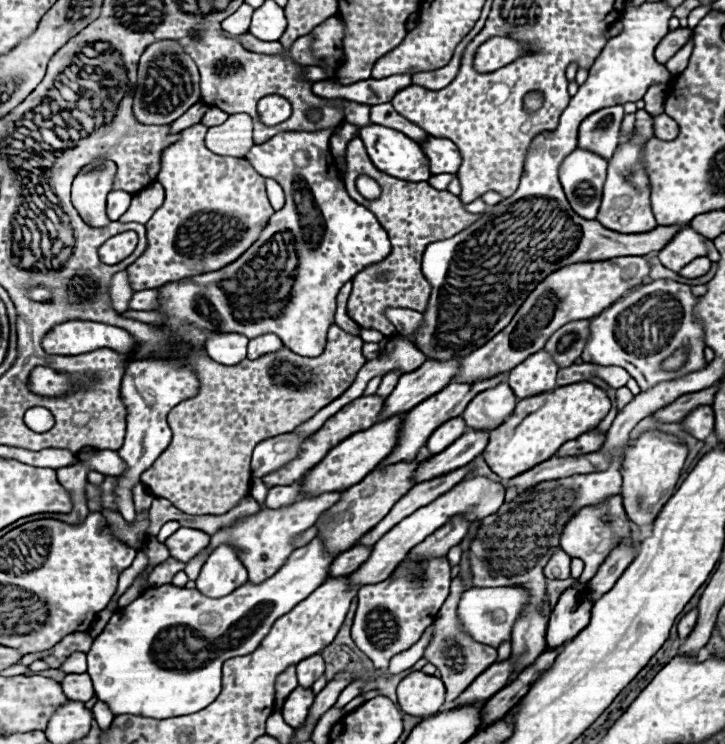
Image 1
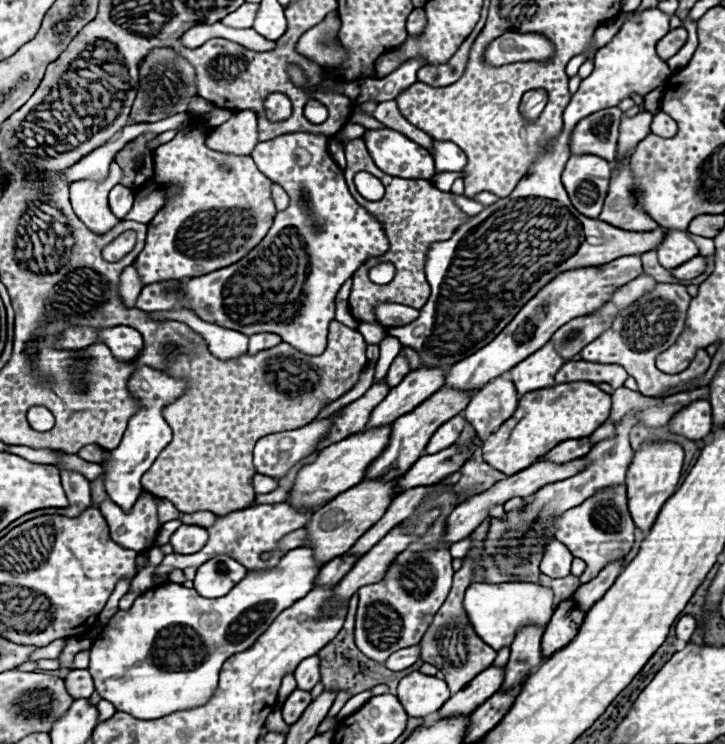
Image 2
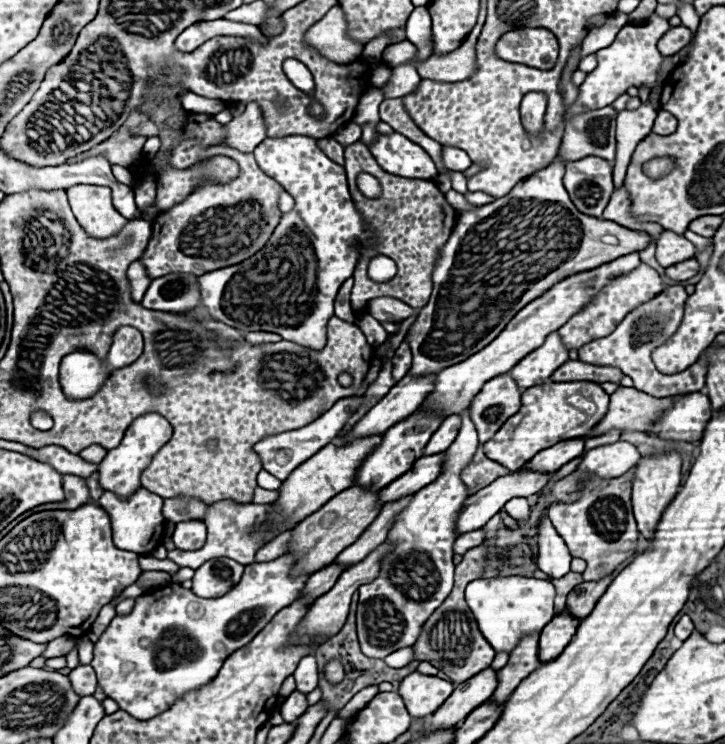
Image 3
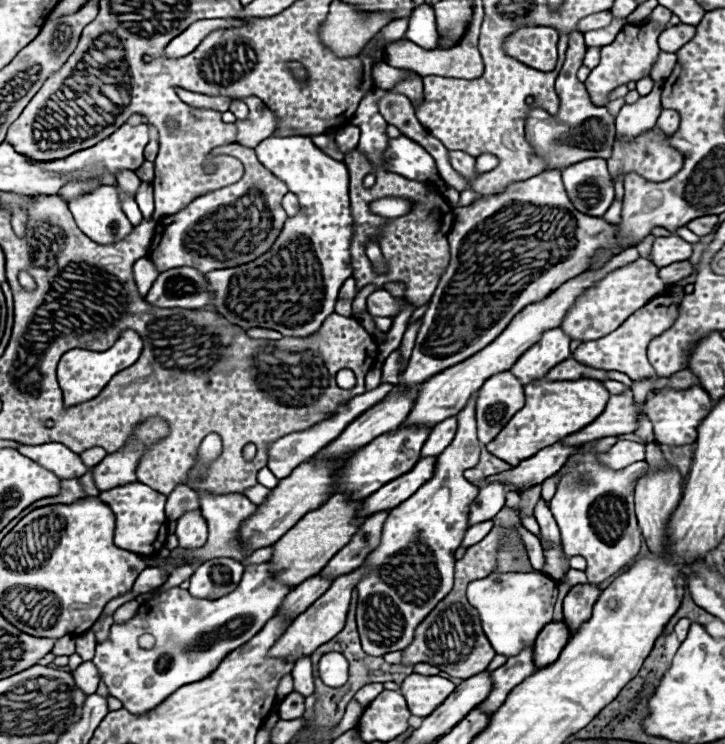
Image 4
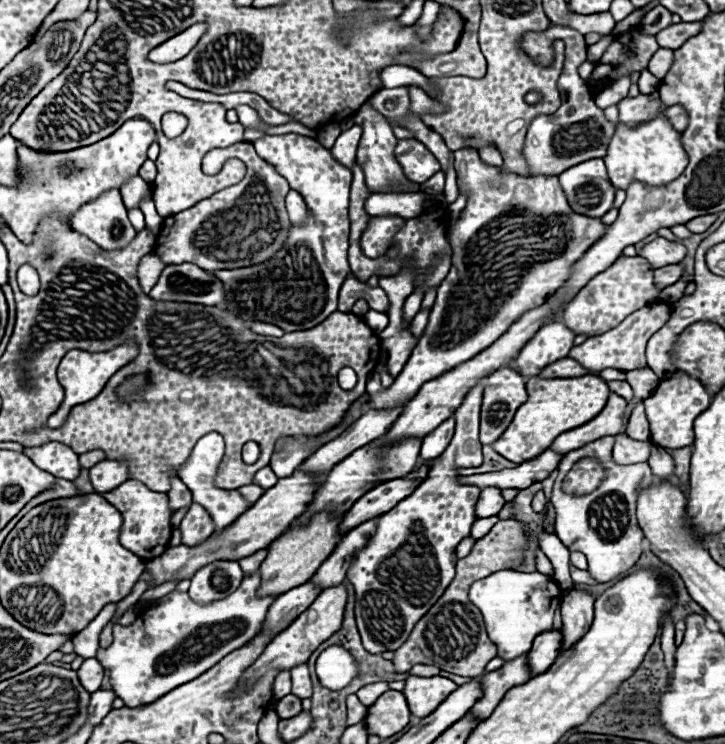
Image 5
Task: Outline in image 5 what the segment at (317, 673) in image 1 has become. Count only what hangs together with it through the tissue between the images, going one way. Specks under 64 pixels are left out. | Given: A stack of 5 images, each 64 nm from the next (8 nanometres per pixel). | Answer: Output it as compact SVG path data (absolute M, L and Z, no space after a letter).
M300 664L296 668L290 670L292 674L292 694L298 698L310 698L312 696L312 682L310 682L310 674L308 674L308 666Z

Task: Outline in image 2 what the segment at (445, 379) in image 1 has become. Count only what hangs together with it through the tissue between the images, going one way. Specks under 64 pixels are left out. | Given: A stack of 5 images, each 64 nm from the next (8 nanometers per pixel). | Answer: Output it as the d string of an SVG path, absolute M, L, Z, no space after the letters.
M418 368L408 372L398 386L390 388L382 404L372 410L366 428L382 428L382 424L392 424L398 416L412 412L422 400L442 388L446 370L448 368Z

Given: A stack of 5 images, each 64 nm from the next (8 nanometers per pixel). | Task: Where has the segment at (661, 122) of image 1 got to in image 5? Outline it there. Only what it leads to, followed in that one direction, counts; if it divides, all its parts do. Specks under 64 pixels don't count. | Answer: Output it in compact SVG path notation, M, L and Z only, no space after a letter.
M670 106L670 108L666 110L666 116L668 116L670 124L672 124L678 132L682 132L682 130L688 126L688 112L686 112L686 108L682 108L682 106Z

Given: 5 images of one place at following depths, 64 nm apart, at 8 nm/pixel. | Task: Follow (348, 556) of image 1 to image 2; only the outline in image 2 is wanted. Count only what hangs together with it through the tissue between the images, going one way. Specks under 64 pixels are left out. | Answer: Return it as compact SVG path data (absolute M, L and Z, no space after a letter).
M338 556L338 558L330 560L328 564L324 564L320 568L320 574L318 574L314 586L334 586L334 584L338 584L340 578L354 566L356 560L358 558L354 558L354 556L352 558L350 556Z

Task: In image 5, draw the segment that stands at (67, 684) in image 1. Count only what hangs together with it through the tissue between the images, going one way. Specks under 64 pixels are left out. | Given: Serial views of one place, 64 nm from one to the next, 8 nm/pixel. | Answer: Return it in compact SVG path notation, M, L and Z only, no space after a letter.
M88 658L88 660L84 660L84 664L78 670L78 678L88 692L96 692L102 684L104 668L102 668L102 664L98 664L96 658Z

